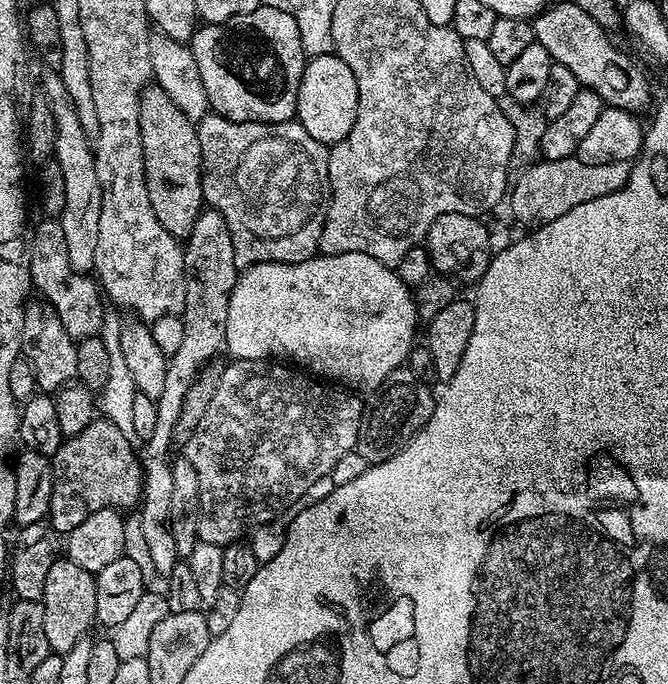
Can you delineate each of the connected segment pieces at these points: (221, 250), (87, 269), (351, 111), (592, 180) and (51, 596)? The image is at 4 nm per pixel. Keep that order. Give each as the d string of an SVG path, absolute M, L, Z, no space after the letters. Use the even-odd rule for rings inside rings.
M205 207L200 216L194 222L194 230L190 230L188 239L183 245L184 249L184 277L186 278L186 302L182 319L184 329L182 330L182 346L172 356L168 357L166 366L166 387L162 390L159 399L156 400L156 413L158 422L154 422L154 430L148 440L143 441L142 447L142 469L144 481L142 487L142 499L138 505L138 511L142 516L143 537L146 538L147 549L150 550L150 559L157 573L167 574L178 561L175 550L174 537L171 526L168 524L170 518L170 493L173 491L173 475L171 474L174 453L174 426L178 422L178 414L182 414L182 401L186 399L186 390L190 390L192 381L200 375L200 369L217 355L216 351L224 348L226 338L226 317L230 311L230 294L236 285L238 269L234 262L234 242L230 238L230 230L226 226L226 218L218 214L218 210Z
M48 70L43 74L45 76L41 78L38 88L46 94L50 111L54 114L54 126L58 126L58 139L54 142L54 164L60 171L62 185L65 187L65 208L58 219L66 238L66 254L70 258L70 266L76 272L88 274L96 267L94 253L98 246L98 218L102 218L102 186L98 182L96 154L93 143L83 133L74 102L63 85L59 71Z
M335 54L311 57L305 63L302 82L298 86L298 102L295 119L318 142L331 146L346 134L350 134L350 126L354 126L354 118L358 114L358 82L354 82L354 74L346 62Z
M575 156L562 158L561 160L537 159L537 164L532 164L520 177L515 177L510 188L510 200L512 196L512 212L527 226L539 226L554 222L554 218L562 218L574 206L582 202L594 202L594 198L603 198L605 194L614 194L614 190L624 188L632 173L632 164L629 162L605 162L602 166L586 166L586 162L576 159Z
M58 558L54 566L50 566L50 574L46 578L46 590L42 601L46 614L46 642L53 653L63 654L74 650L80 640L89 635L88 631L96 624L96 577L90 570L82 570L78 562L67 558Z

